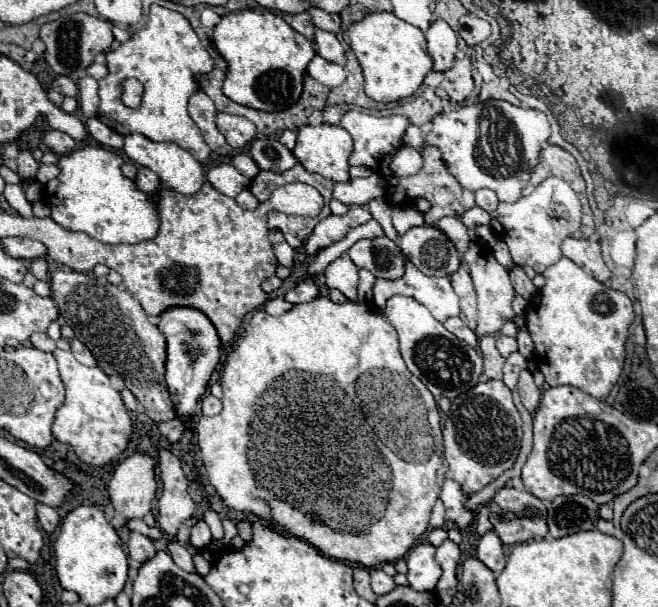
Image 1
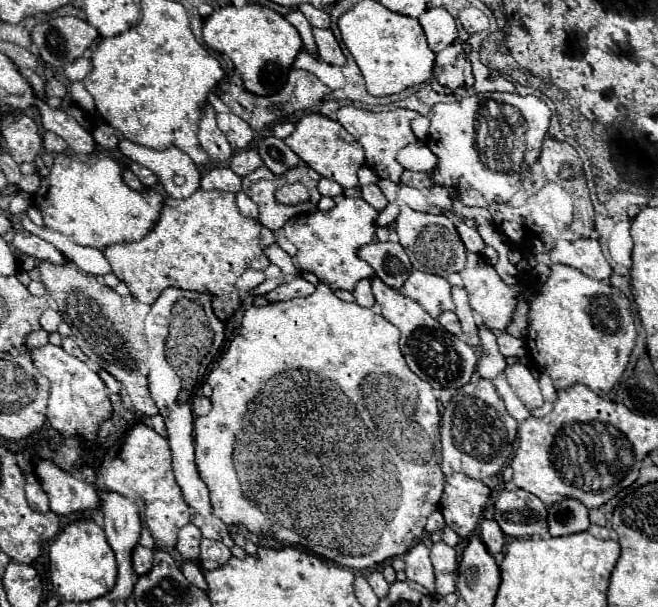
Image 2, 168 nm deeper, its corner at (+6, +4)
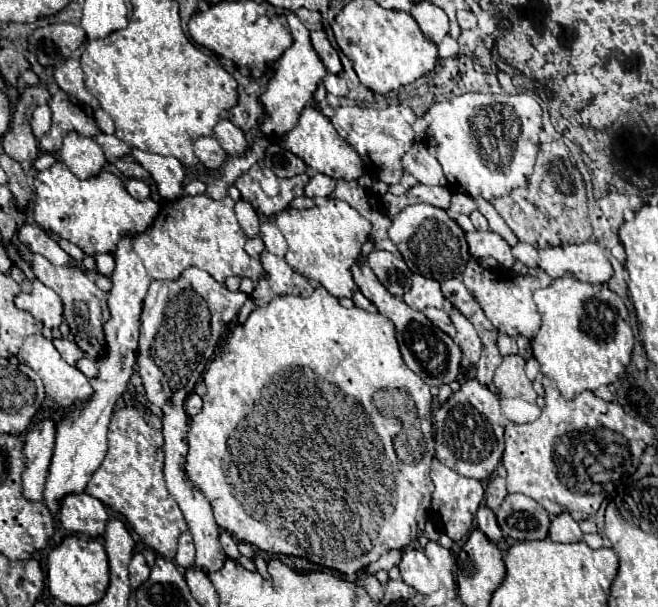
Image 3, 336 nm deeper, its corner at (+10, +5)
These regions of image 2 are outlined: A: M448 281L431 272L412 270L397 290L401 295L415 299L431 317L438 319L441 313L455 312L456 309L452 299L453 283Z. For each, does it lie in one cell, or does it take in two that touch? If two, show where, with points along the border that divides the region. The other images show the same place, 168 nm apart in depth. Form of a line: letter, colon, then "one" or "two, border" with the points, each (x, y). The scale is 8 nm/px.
A: one

